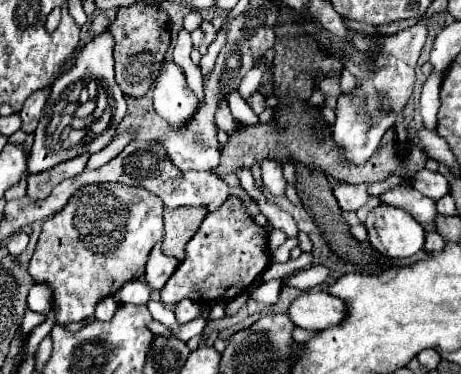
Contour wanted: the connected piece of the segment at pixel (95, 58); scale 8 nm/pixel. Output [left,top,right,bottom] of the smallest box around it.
[47,31,127,129]

